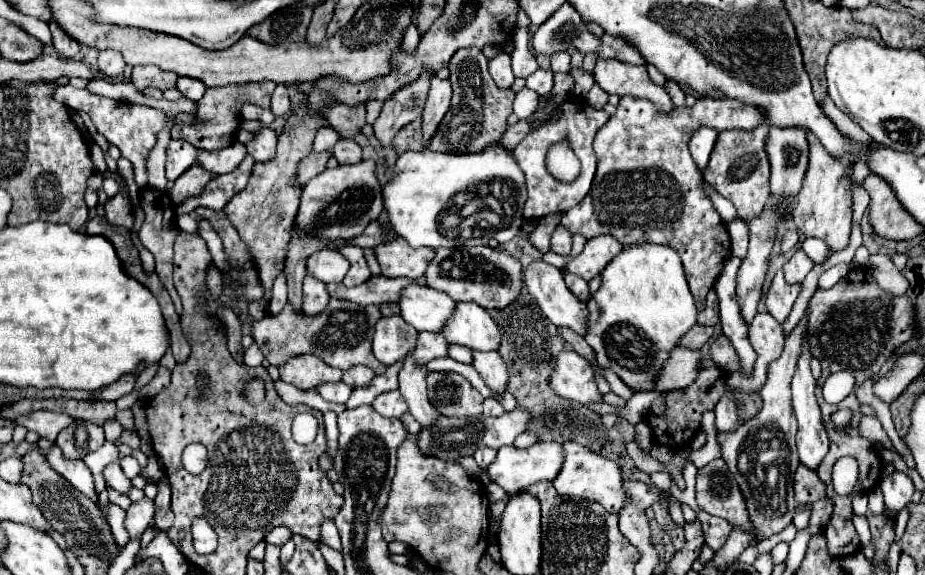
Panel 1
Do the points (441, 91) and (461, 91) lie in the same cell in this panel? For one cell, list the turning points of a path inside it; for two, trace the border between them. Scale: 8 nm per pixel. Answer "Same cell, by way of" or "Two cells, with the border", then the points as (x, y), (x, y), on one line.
Two cells, with the border (427, 148), (429, 140), (432, 139), (433, 134), (436, 134), (437, 128), (439, 128), (444, 115), (446, 115), (451, 105), (452, 86), (449, 80)

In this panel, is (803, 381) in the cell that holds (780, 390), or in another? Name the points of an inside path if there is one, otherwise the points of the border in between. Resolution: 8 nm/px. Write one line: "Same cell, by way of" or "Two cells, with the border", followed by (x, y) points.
Two cells, with the border (801, 464), (796, 447), (797, 419), (792, 403), (791, 384), (797, 367), (797, 360), (801, 355), (801, 344), (804, 344), (804, 341), (807, 339)

